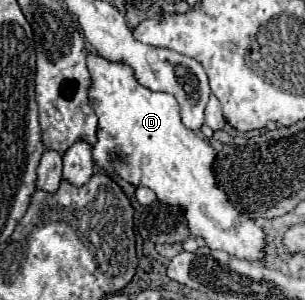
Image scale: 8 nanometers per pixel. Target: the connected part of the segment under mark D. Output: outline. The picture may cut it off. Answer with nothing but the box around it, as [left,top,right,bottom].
[87,53,269,261]

